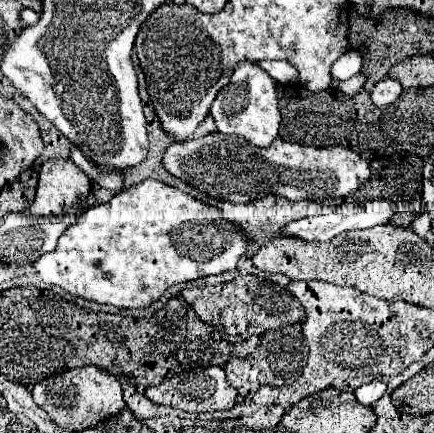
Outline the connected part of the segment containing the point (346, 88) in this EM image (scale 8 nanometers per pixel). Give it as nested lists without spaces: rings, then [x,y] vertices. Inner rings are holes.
[[[358,73],[358,75],[354,75],[352,79],[340,81],[338,89],[340,89],[342,93],[346,93],[346,95],[356,95],[356,93],[360,93],[360,91],[362,91],[362,85],[364,85],[364,75],[362,75],[362,73]]]

